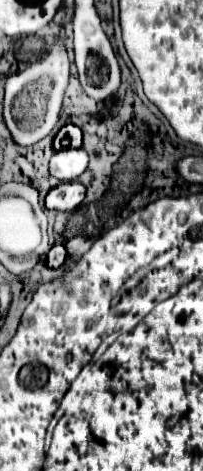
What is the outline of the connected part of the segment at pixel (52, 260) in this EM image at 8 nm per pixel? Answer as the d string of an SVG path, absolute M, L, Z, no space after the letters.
M53 245L47 253L47 267L51 269L57 269L65 263L65 257L67 257L67 249L63 245Z

